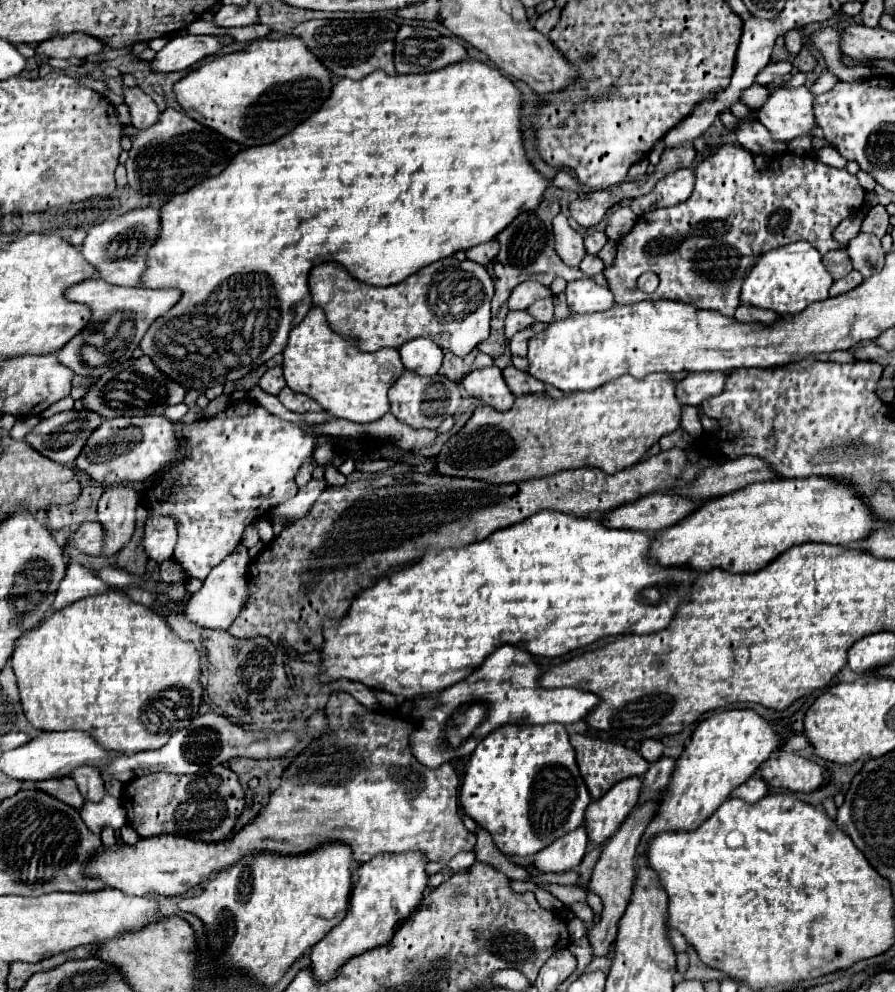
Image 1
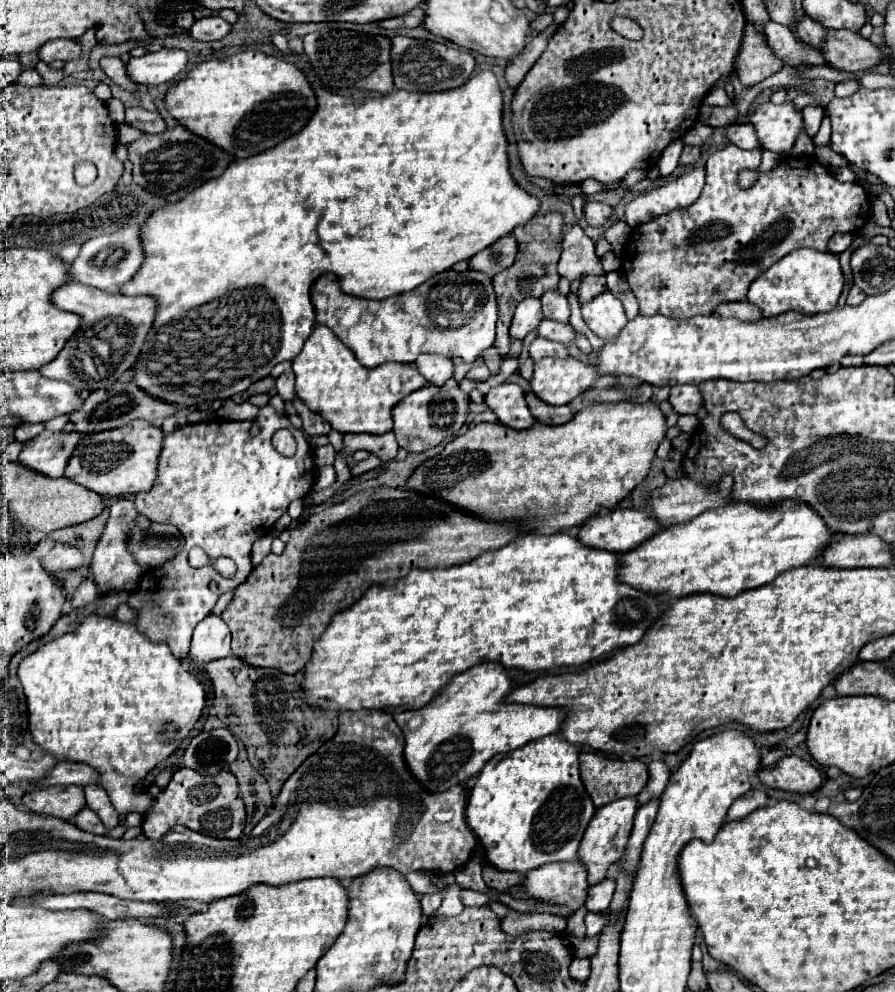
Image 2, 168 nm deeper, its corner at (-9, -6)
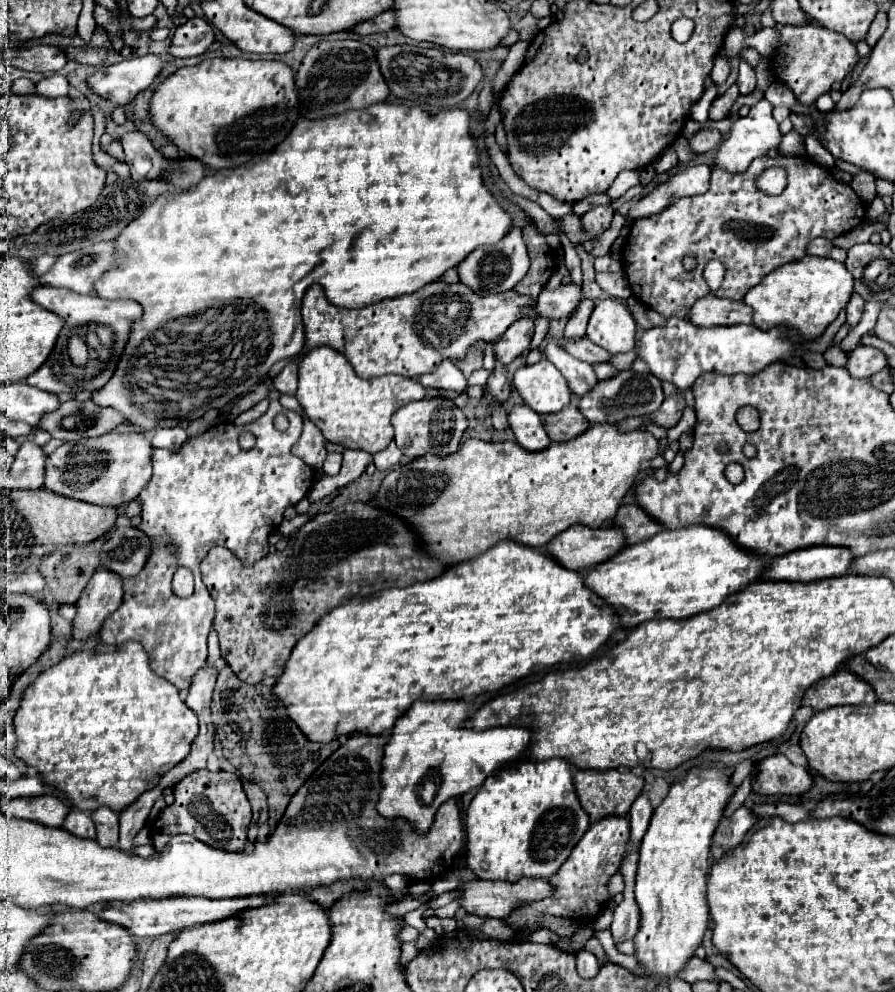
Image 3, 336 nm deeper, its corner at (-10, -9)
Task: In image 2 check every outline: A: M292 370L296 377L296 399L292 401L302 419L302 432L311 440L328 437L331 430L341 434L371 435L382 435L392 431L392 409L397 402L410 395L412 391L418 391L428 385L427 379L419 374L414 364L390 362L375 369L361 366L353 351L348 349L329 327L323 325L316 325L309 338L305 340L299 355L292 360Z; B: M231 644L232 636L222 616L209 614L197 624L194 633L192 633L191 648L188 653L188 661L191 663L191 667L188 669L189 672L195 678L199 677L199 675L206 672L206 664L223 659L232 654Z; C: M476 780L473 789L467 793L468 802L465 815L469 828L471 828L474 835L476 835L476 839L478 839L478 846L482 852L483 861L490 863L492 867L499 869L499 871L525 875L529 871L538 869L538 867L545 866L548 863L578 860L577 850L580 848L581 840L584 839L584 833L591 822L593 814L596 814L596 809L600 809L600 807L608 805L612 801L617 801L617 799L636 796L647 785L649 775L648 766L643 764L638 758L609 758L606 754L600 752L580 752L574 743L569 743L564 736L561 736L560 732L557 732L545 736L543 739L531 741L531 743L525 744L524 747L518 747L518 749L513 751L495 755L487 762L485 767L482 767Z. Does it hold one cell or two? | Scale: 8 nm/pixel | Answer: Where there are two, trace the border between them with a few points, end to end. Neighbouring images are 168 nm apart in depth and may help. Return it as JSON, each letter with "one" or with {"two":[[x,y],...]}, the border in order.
{"A":{"two":[[296,399],[298,398],[307,407],[315,411],[332,429]]},"B":"one","C":{"two":[[580,752],[578,754],[579,776],[588,797],[596,808]]}}

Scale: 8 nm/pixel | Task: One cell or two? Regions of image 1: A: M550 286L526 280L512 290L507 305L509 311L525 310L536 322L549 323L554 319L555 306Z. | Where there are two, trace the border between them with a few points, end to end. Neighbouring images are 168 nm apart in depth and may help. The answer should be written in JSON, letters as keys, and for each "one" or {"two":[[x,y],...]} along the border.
{"A":{"two":[[551,298],[536,299],[524,309]]}}

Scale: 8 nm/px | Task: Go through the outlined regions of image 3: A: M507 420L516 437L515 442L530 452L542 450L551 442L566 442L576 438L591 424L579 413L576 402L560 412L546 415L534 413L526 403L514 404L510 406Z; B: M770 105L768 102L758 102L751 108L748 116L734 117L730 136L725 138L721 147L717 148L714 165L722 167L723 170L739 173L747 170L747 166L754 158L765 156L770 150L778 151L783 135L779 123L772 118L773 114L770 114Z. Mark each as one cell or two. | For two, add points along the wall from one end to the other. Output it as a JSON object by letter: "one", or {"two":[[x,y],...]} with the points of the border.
{"A":{"two":[[543,415],[543,429],[551,441]]},"B":"one"}

